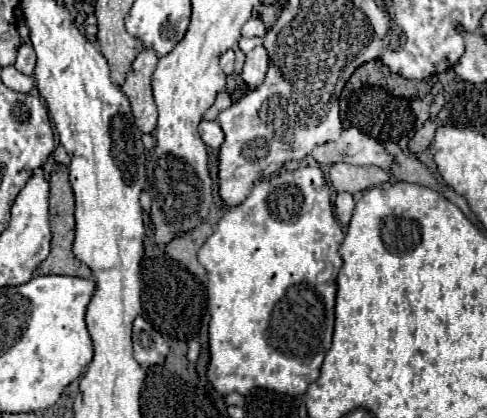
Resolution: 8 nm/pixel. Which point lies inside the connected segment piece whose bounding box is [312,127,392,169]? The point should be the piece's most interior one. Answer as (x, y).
(354, 147)

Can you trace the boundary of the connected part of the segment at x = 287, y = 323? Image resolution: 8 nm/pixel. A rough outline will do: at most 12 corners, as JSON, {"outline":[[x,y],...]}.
{"outline":[[320,167],[280,171],[198,249],[208,381],[302,397],[344,233]]}

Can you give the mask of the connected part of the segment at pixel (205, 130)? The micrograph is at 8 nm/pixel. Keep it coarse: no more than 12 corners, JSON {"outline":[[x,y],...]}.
{"outline":[[202,119],[198,125],[202,141],[218,149],[224,133],[216,121]]}

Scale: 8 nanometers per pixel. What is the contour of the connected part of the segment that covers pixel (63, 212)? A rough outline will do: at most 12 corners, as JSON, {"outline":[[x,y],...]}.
{"outline":[[68,167],[50,173],[52,249],[40,275],[88,279],[72,253],[74,193]]}

